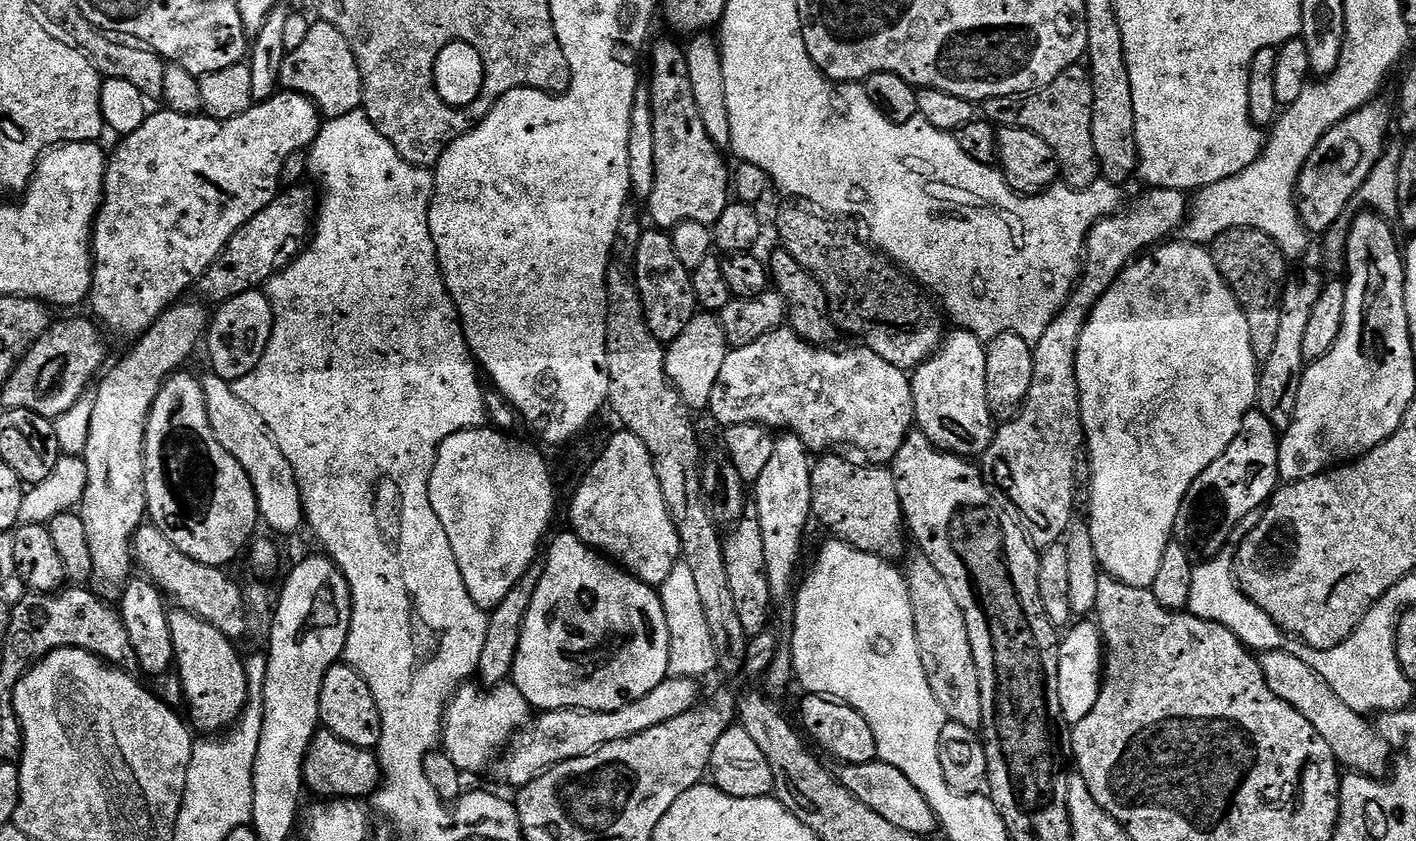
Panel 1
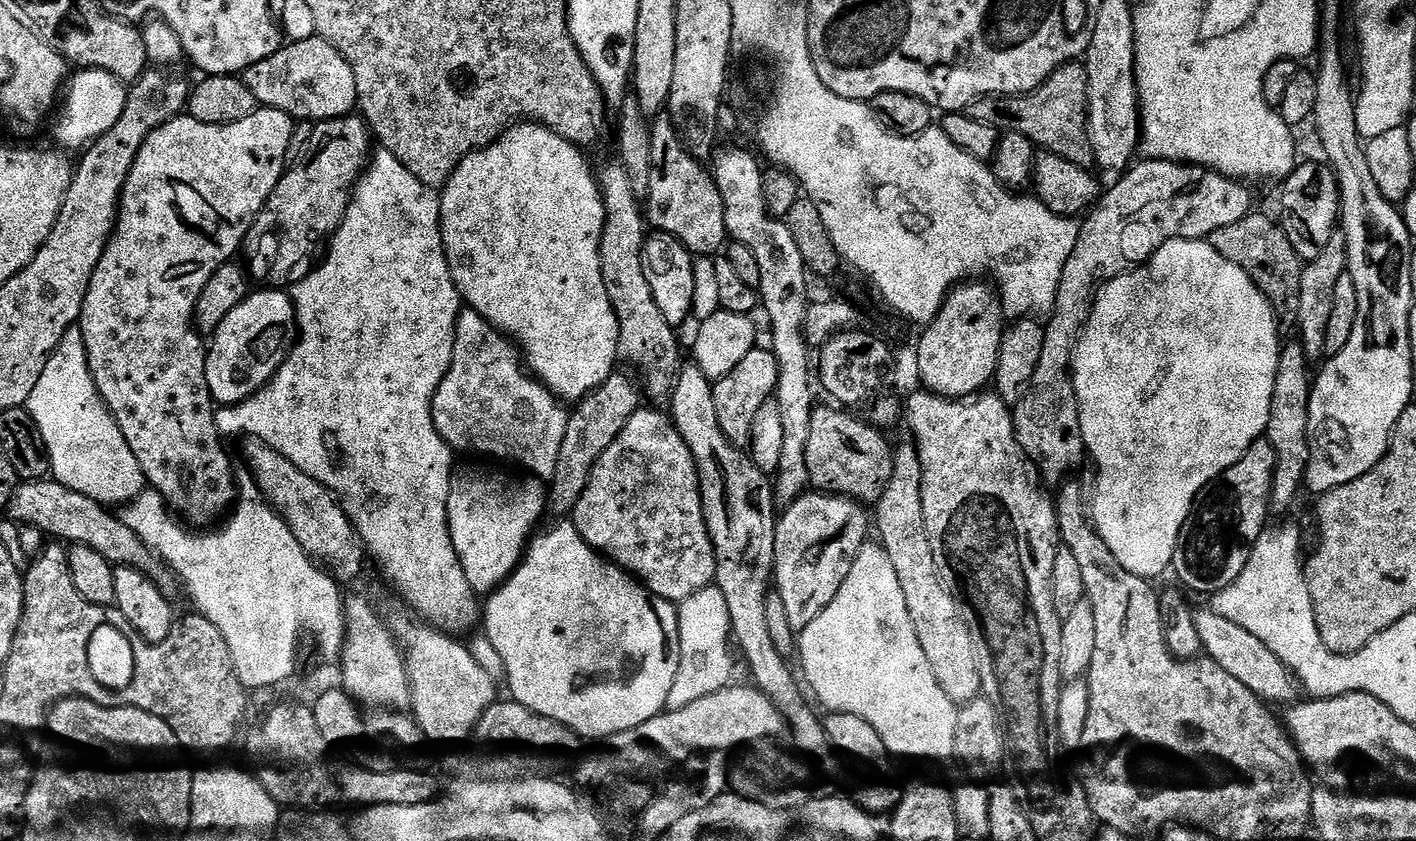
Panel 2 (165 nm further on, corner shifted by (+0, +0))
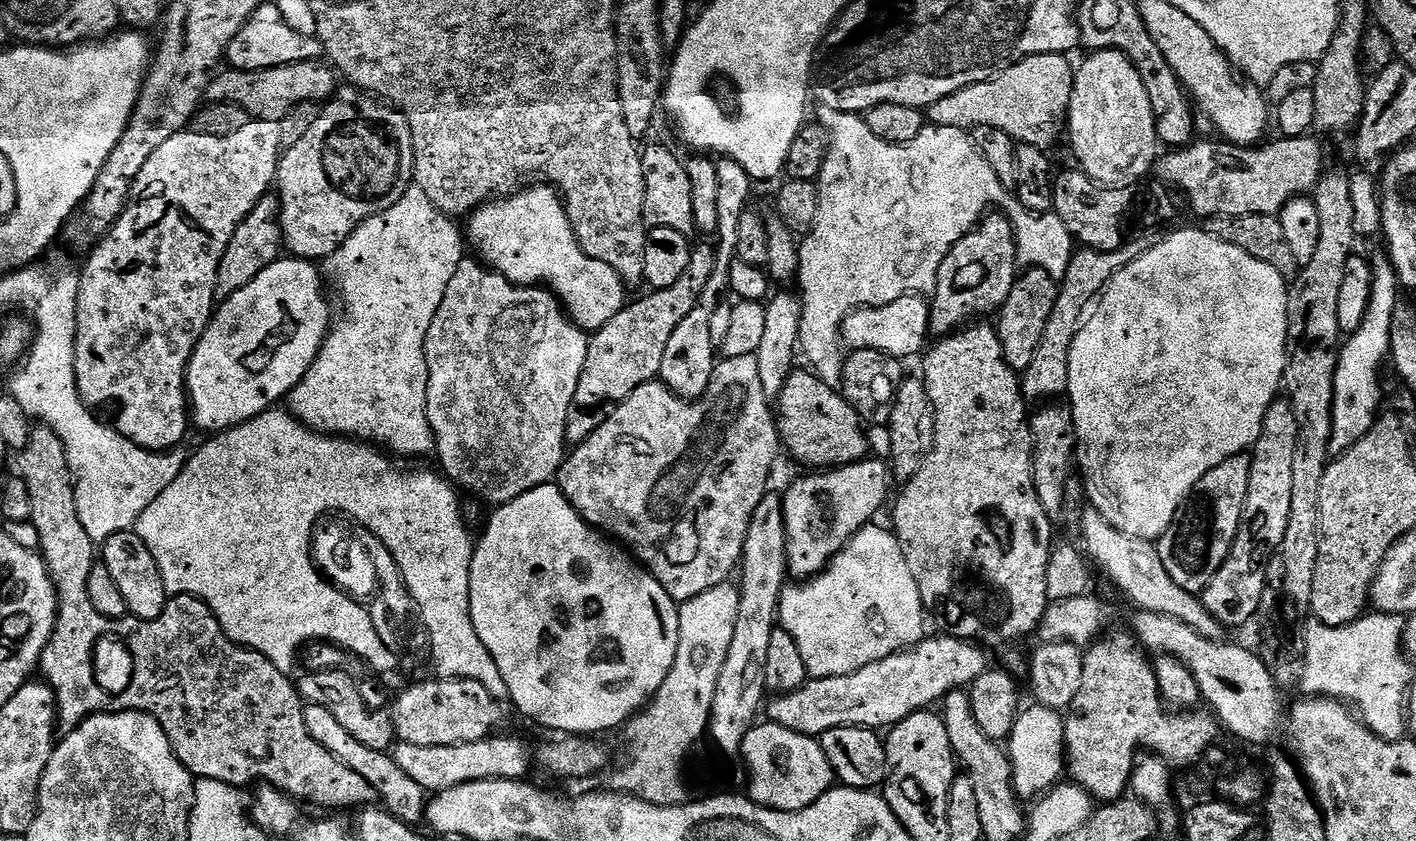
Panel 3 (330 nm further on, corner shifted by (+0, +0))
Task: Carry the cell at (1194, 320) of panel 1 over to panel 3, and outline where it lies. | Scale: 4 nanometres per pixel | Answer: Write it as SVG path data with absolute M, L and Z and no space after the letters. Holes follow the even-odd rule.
M1184 228L1181 232L1176 232L1173 236L1168 236L1165 240L1158 241L1153 248L1152 245L1145 247L1144 253L1139 258L1134 262L1130 262L1125 268L1119 268L1108 279L1103 292L1099 293L1094 307L1087 313L1086 319L1081 323L1078 334L1074 338L1074 346L1070 346L1070 378L1068 379L1066 400L1072 410L1072 421L1076 427L1076 439L1079 447L1082 449L1082 456L1084 452L1084 488L1088 491L1087 503L1091 507L1098 509L1102 514L1102 518L1110 526L1114 526L1119 532L1127 536L1151 540L1153 542L1159 541L1160 535L1176 520L1176 515L1184 507L1184 501L1192 495L1192 491L1196 489L1200 479L1206 474L1210 474L1210 470L1214 470L1214 466L1222 466L1222 462L1226 462L1226 458L1245 455L1255 445L1258 437L1264 433L1266 410L1270 410L1273 400L1277 399L1278 393L1281 391L1284 367L1288 361L1288 290L1289 285L1286 283L1286 277L1278 274L1278 270L1274 270L1274 266L1254 258L1246 250L1226 242L1219 235L1211 236L1210 233L1203 232L1200 228Z

